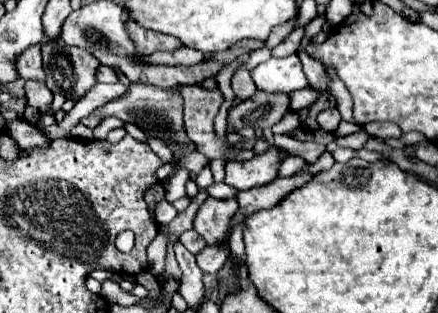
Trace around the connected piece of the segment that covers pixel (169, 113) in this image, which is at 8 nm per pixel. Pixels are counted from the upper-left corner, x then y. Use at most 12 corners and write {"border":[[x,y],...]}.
{"border":[[131,84],[81,122],[93,130],[117,116],[163,140],[173,154],[195,150],[183,128],[183,98]]}

